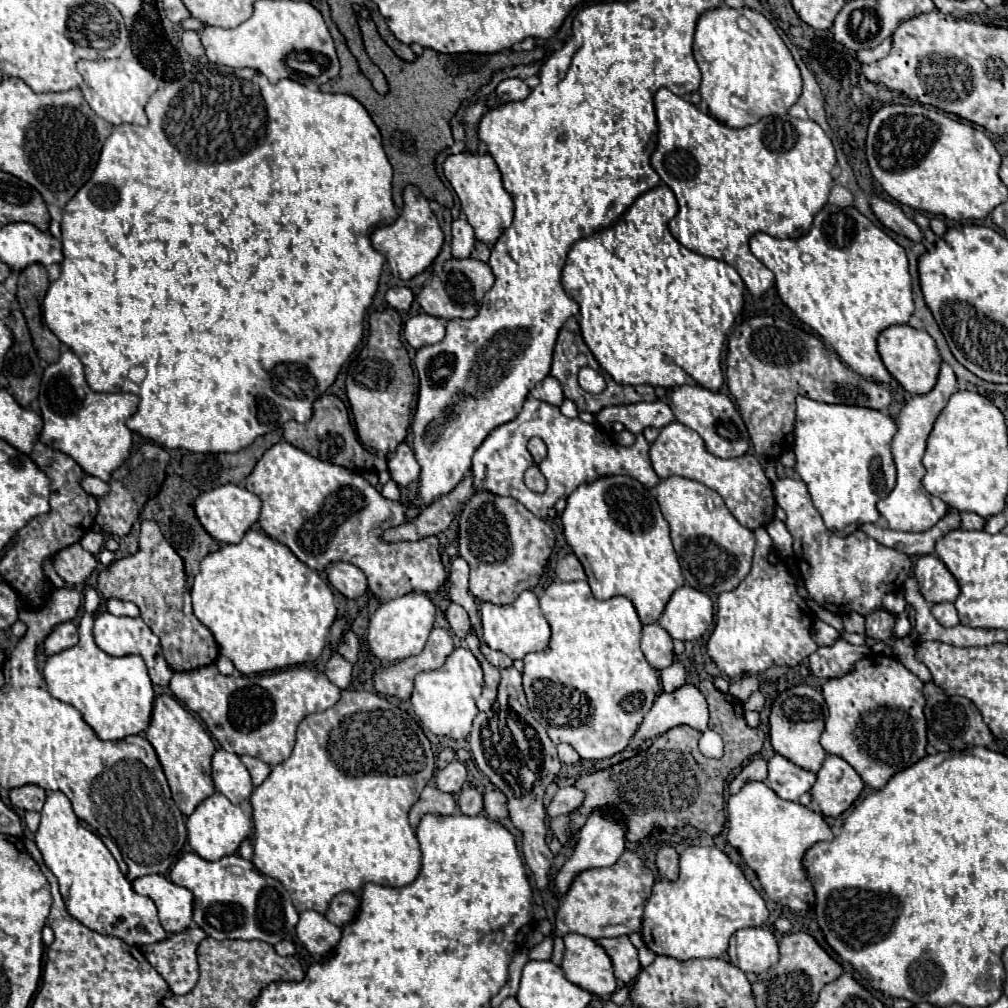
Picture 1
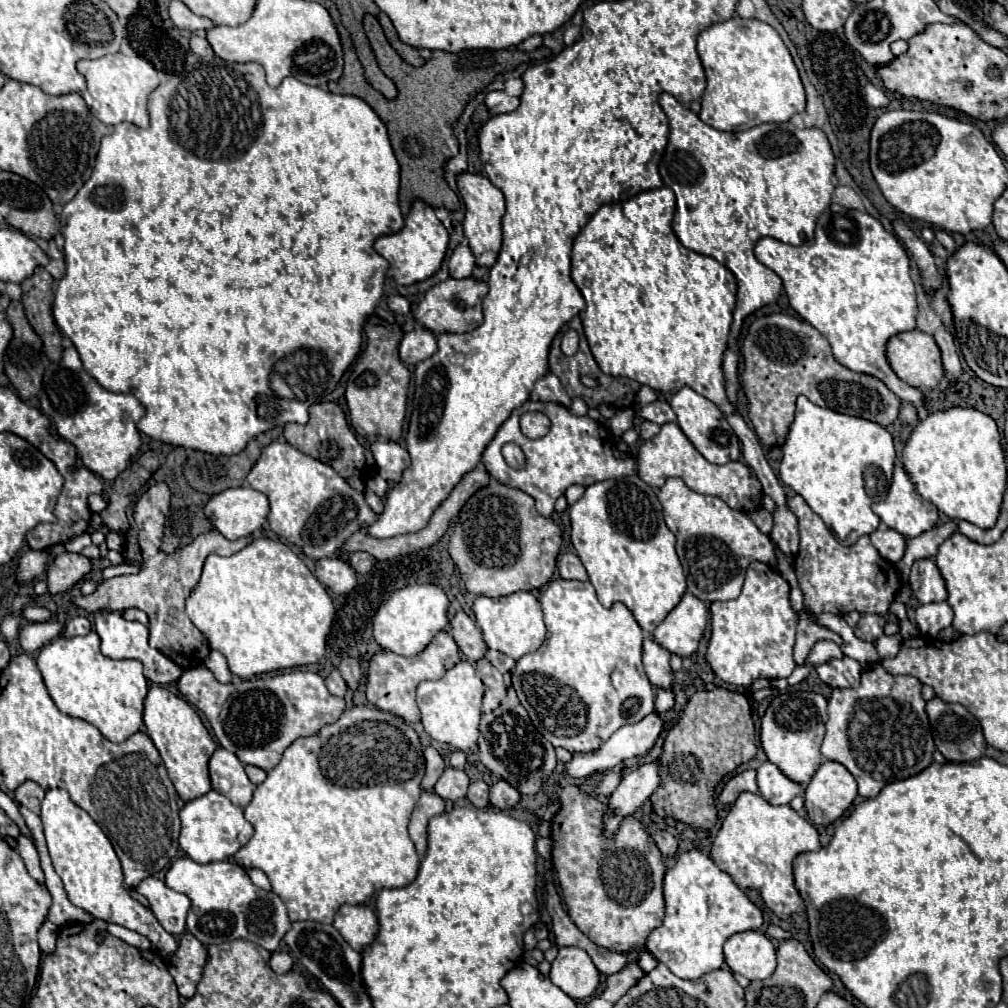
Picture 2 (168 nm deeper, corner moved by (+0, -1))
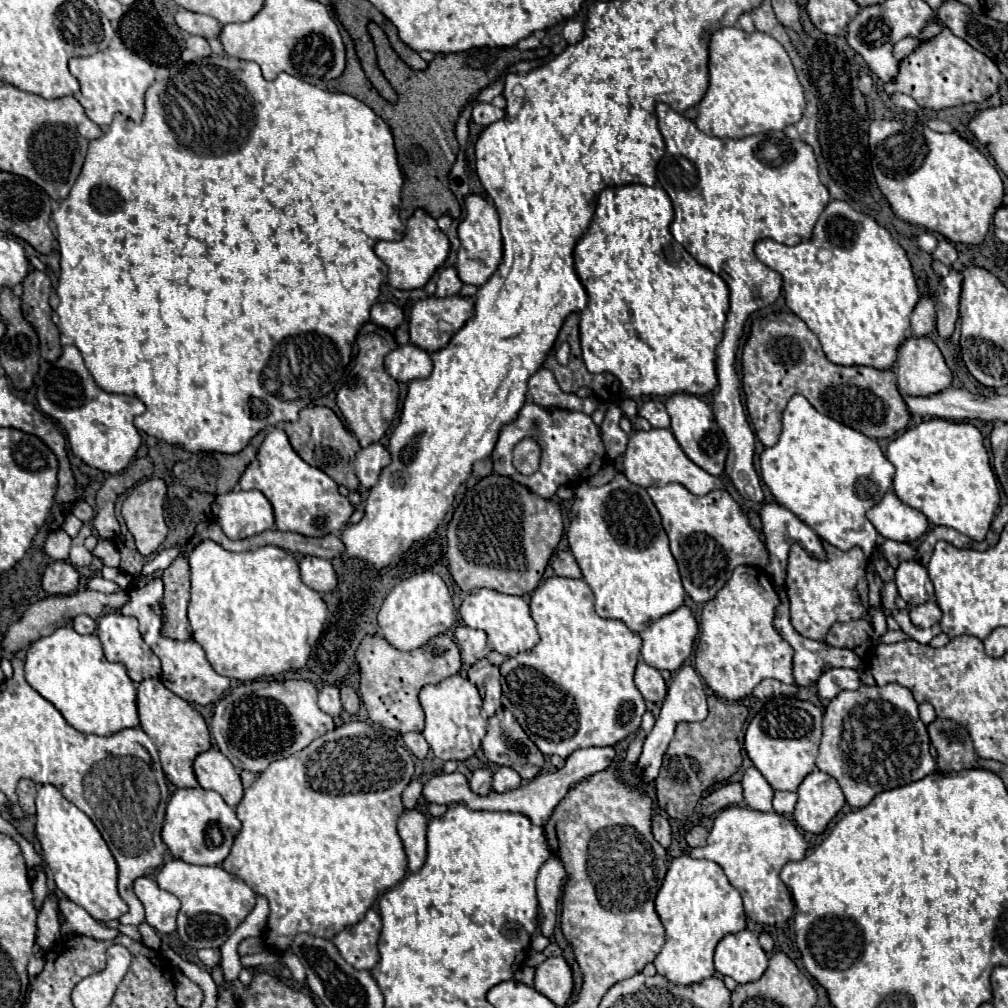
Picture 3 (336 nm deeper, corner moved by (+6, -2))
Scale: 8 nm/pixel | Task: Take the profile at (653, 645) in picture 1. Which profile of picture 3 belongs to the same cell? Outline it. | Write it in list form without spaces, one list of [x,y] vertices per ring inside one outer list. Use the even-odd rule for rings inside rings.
[[[642,660],[636,666],[636,674],[634,674],[634,684],[640,690],[640,694],[644,696],[644,700],[656,704],[662,702],[666,698],[666,682],[660,676],[660,670],[644,664]]]

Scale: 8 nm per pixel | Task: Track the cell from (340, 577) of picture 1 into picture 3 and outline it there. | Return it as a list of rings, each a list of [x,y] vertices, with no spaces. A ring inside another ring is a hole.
[[[314,556],[300,558],[300,578],[306,586],[310,586],[316,592],[332,592],[338,584],[332,564],[324,558]]]

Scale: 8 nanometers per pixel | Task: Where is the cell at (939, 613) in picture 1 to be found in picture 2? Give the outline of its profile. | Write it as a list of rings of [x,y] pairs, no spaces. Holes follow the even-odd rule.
[[[946,601],[920,605],[916,609],[916,625],[924,635],[930,637],[936,637],[942,629],[950,627],[952,619],[954,619],[954,611]]]

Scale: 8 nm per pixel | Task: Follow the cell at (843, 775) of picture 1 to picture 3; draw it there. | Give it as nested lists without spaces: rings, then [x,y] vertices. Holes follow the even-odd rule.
[[[814,770],[798,786],[794,820],[806,832],[822,834],[844,804],[846,800],[838,782],[832,776]]]

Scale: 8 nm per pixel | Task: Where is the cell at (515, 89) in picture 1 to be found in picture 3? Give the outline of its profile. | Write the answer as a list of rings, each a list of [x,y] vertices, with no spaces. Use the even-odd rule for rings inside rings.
[[[478,102],[478,104],[474,106],[474,112],[472,112],[472,120],[474,120],[476,124],[480,124],[480,126],[488,126],[488,124],[492,124],[492,122],[496,122],[496,120],[502,120],[502,118],[504,118],[504,110],[494,108],[492,104],[482,104],[482,102]]]

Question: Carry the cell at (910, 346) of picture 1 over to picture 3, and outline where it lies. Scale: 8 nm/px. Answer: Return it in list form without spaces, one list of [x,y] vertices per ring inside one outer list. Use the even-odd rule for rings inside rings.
[[[908,338],[894,366],[902,394],[932,396],[952,386],[952,370],[930,338]]]

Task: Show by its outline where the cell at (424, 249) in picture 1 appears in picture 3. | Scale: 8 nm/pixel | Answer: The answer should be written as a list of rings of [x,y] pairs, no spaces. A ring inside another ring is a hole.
[[[416,210],[414,216],[406,222],[406,234],[398,242],[378,242],[376,254],[390,268],[387,281],[392,288],[398,290],[414,290],[422,288],[430,276],[446,262],[450,252],[450,242],[446,234],[438,228],[436,220],[426,210]]]

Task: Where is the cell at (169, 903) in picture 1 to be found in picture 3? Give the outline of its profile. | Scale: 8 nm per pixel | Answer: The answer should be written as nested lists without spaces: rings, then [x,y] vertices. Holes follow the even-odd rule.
[[[146,876],[134,882],[134,892],[146,908],[146,922],[158,934],[170,934],[176,930],[180,900],[174,894],[158,888],[158,884]]]

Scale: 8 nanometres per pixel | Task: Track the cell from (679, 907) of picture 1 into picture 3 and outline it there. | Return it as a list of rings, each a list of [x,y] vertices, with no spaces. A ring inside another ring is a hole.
[[[686,854],[674,858],[654,904],[666,928],[666,942],[656,956],[654,966],[658,974],[672,984],[694,984],[714,976],[716,970],[712,956],[716,944],[726,934],[746,928],[740,892],[732,888],[722,868],[710,860],[694,860]]]

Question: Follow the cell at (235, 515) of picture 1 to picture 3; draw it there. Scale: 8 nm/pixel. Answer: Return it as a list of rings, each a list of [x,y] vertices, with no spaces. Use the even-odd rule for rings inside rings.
[[[232,490],[216,496],[216,522],[230,540],[244,540],[274,528],[274,510],[260,490]]]

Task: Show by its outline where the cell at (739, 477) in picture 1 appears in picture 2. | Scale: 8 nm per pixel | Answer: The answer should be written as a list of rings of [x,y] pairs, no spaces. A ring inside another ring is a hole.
[[[676,423],[662,425],[656,437],[642,443],[638,451],[638,475],[642,481],[646,481],[652,487],[662,487],[666,479],[678,477],[692,491],[704,493],[704,495],[716,495],[724,499],[732,509],[738,509],[744,513],[762,509],[762,495],[764,495],[762,485],[758,483],[758,477],[750,471],[750,467],[746,467],[746,463],[742,461],[732,461],[726,465],[714,465],[706,461]]]

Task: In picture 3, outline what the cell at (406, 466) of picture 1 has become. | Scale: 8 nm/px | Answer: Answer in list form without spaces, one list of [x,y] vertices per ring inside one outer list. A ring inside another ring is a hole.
[[[370,444],[354,456],[354,472],[364,488],[378,484],[380,470],[390,462],[390,454],[382,444]]]

